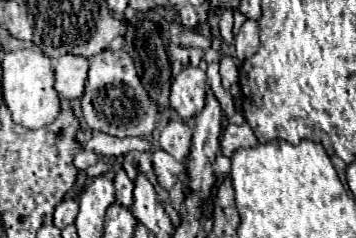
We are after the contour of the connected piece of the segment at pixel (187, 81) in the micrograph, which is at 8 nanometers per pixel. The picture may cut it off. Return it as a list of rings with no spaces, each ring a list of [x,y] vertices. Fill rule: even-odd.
[[[185,67],[171,85],[171,107],[177,111],[179,117],[189,119],[205,107],[209,83],[205,71],[199,67]]]

